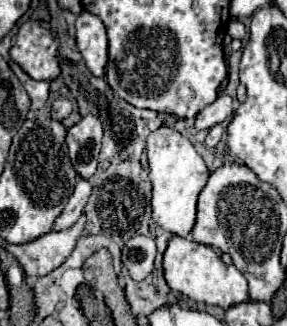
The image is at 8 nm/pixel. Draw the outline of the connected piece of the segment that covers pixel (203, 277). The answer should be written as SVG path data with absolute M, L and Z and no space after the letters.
M176 235L170 239L164 253L164 277L172 291L180 291L196 303L228 309L248 299L248 281L234 265L224 265L208 245L200 245Z

